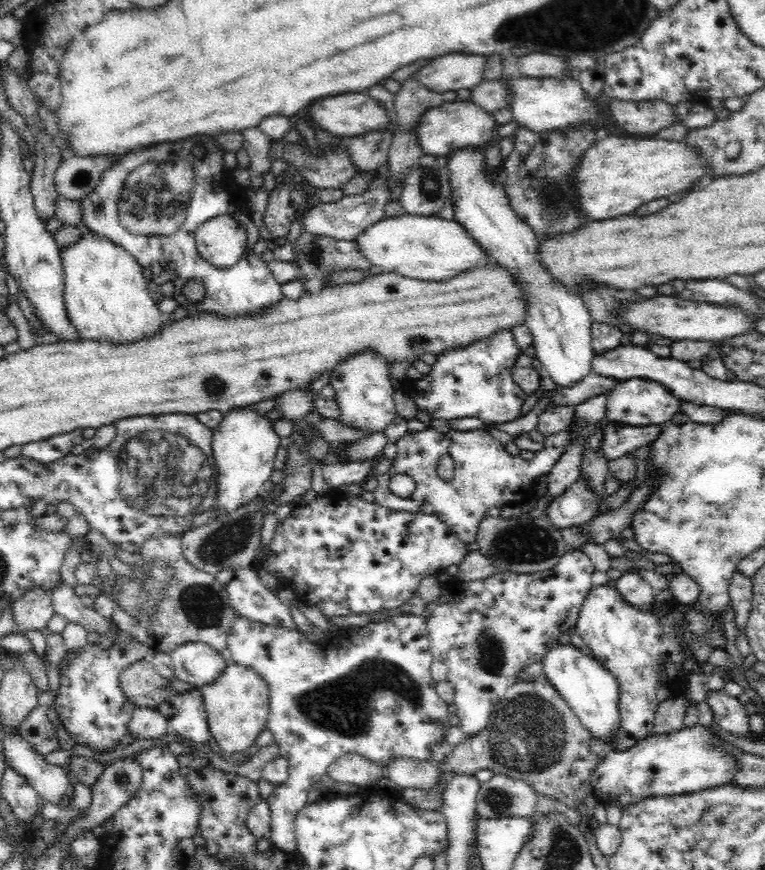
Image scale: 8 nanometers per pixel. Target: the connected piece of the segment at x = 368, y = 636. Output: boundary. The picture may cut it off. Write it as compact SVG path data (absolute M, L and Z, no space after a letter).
M412 613L408 614L394 614L393 617L390 617L389 619L386 619L384 621L380 622L369 622L365 626L359 626L357 628L357 632L354 632L354 628L350 630L350 632L346 632L346 636L342 638L340 636L340 644L336 646L336 644L326 644L324 641L319 642L317 645L314 645L304 638L304 635L302 631L297 630L290 630L286 627L276 627L276 626L264 626L263 624L260 624L259 622L252 622L248 618L244 618L241 615L238 615L237 618L234 620L234 626L230 628L230 636L228 636L228 646L227 646L231 652L232 652L232 659L234 659L234 664L242 667L246 667L246 669L250 669L258 675L265 683L266 686L268 686L269 689L269 713L267 716L267 728L270 729L273 733L275 738L272 740L274 742L278 743L279 746L279 755L286 758L288 761L288 765L290 765L290 772L289 777L280 785L277 785L274 791L271 795L267 797L267 802L270 804L271 809L271 842L272 846L276 846L279 849L282 849L283 851L289 852L290 854L295 854L297 852L297 842L296 842L296 829L294 826L294 820L296 820L296 816L298 816L298 812L302 811L304 807L308 806L308 792L310 792L310 788L312 788L312 784L316 784L318 780L320 780L320 777L323 774L327 774L328 766L332 764L332 762L336 762L342 754L346 754L346 752L356 752L363 757L366 757L366 759L370 759L371 761L376 761L378 764L382 765L385 770L385 766L389 764L390 761L393 760L394 757L412 757L414 759L418 759L419 761L432 761L432 746L436 746L436 744L440 744L441 742L444 742L445 740L445 733L447 730L450 730L450 716L451 714L448 713L448 703L440 698L440 695L437 691L437 682L432 679L430 667L433 662L433 655L431 654L430 650L430 641L427 631L427 626L425 625L425 620L422 615L413 615Z

